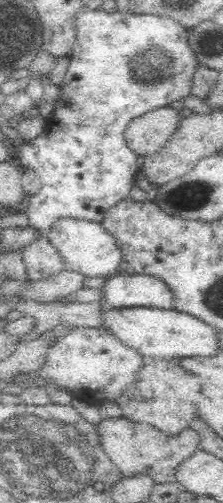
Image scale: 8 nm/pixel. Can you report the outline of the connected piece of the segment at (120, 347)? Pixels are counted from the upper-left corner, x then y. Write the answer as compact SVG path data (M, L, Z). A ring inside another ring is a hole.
M78 327L50 347L46 362L33 376L52 381L75 398L86 399L91 404L101 403L119 397L119 393L135 380L144 358L105 328Z

